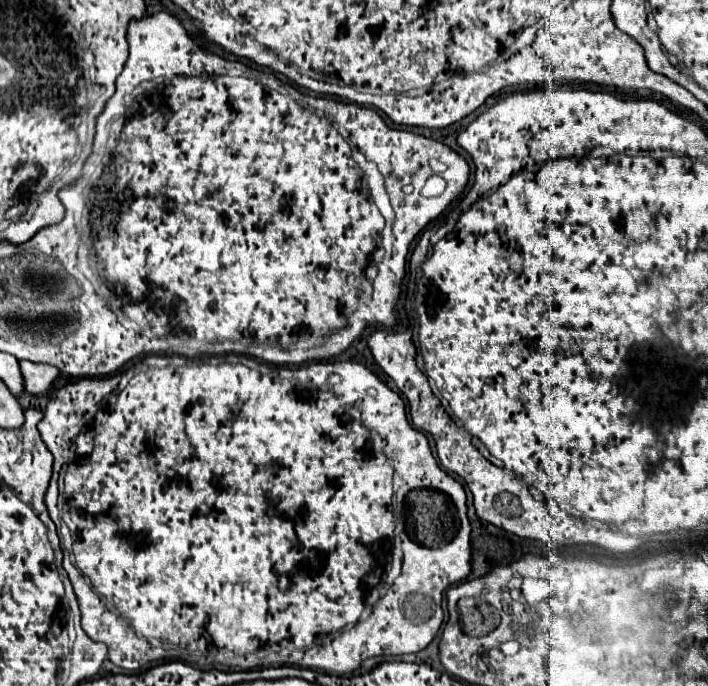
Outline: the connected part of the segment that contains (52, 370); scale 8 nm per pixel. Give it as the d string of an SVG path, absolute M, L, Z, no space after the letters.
M20 361L20 369L26 381L26 391L32 395L46 395L52 393L60 371L56 367L48 367L44 363L32 363L32 361Z

